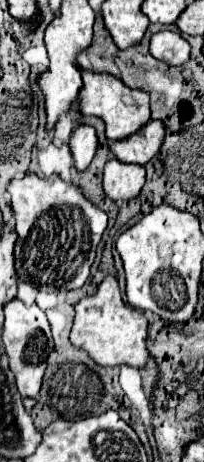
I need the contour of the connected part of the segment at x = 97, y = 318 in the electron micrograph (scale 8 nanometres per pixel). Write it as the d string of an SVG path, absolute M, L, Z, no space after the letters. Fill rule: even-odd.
M106 276L102 284L98 286L98 292L94 296L82 298L76 304L76 318L74 328L70 332L70 342L84 350L98 366L132 366L142 368L148 362L148 348L146 348L146 336L148 336L148 320L144 312L130 308L120 294L118 280L114 276Z

